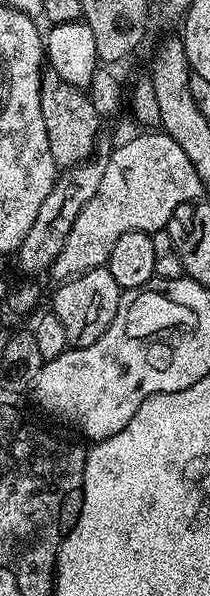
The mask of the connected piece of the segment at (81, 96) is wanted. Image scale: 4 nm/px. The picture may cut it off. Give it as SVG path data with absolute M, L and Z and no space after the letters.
M48 70L40 78L42 120L46 122L46 134L50 138L50 154L61 169L81 164L96 152L96 141L101 139L102 118L94 110L87 91L70 86L58 73Z

